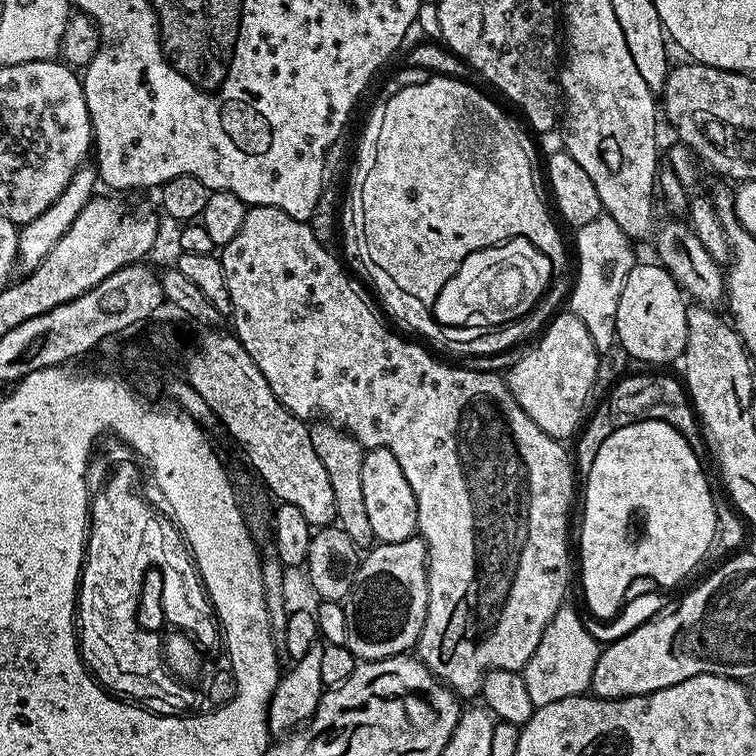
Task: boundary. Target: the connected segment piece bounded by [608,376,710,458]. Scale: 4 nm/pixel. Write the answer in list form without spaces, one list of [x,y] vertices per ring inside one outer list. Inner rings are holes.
[[[628,376],[625,380],[618,381],[608,396],[611,427],[621,428],[643,420],[661,420],[684,435],[686,442],[690,442],[690,450],[694,450],[696,456],[707,457],[710,448],[702,435],[702,428],[690,403],[690,397],[685,385],[677,377],[676,380],[672,376]]]

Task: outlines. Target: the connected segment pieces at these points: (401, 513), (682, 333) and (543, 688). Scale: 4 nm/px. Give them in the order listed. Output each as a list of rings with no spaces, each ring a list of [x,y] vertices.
[[[370,448],[365,451],[362,462],[362,494],[366,498],[366,515],[370,518],[370,530],[379,543],[402,542],[417,535],[416,519],[418,506],[398,458],[385,448]]]
[[[633,264],[630,274],[626,274],[626,286],[622,286],[622,298],[618,298],[616,338],[619,347],[624,347],[634,359],[644,364],[679,361],[688,337],[686,314],[689,305],[684,304],[684,300],[685,293],[663,264]]]
[[[571,606],[560,608],[558,614],[554,614],[550,626],[546,626],[542,642],[538,642],[538,650],[534,650],[530,662],[526,662],[522,669],[530,702],[541,708],[550,702],[562,702],[562,698],[585,695],[592,687],[594,666],[601,651],[602,644],[588,633],[579,614]]]

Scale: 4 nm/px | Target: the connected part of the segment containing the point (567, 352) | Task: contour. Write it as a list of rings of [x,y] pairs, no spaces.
[[[568,310],[553,315],[540,338],[536,348],[530,349],[506,372],[508,388],[518,406],[522,406],[522,410],[538,422],[538,430],[553,436],[555,440],[568,442],[580,428],[584,403],[596,384],[596,371],[600,368],[602,356],[596,351],[590,330],[586,330],[584,323]]]

